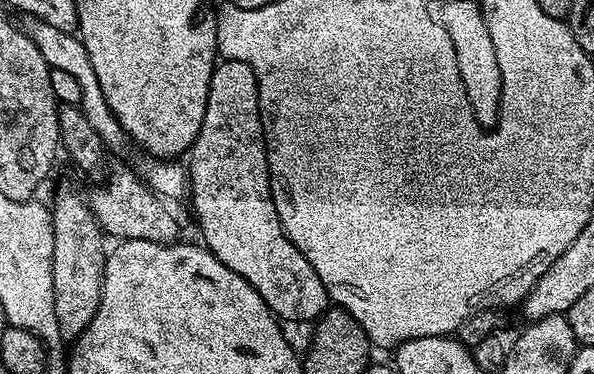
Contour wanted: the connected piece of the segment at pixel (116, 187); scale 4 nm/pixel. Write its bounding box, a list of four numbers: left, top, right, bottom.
[88,167,178,244]

